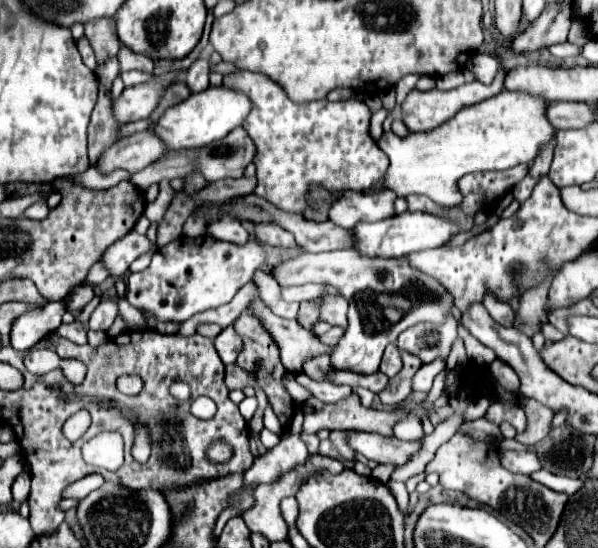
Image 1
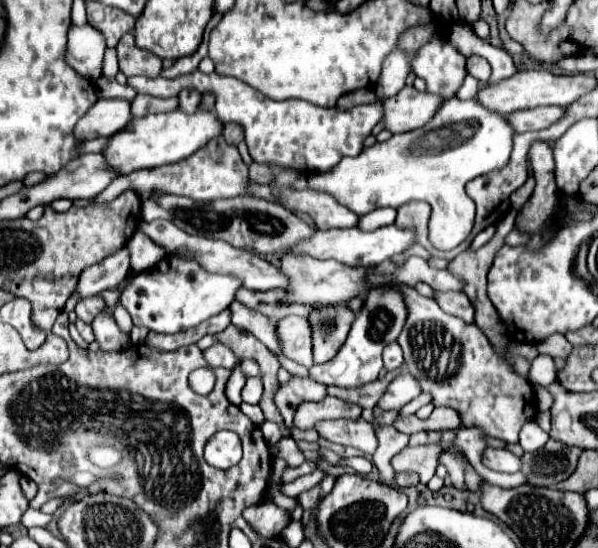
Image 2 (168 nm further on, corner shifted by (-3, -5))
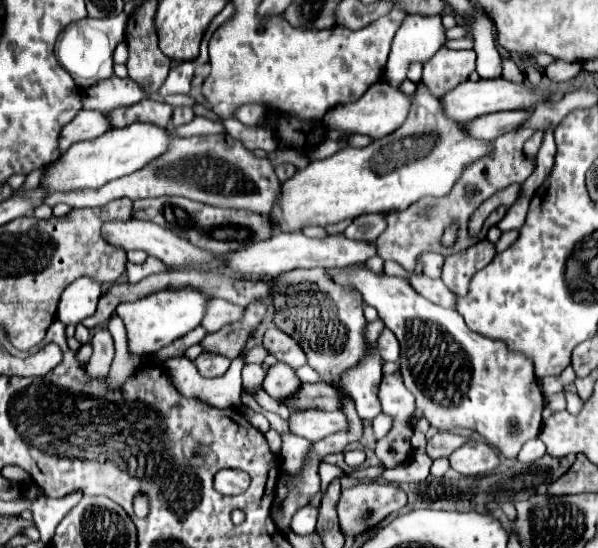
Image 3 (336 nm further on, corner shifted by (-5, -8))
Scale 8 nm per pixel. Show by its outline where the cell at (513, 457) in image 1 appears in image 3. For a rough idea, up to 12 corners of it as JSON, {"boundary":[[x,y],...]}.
{"boundary":[[469,440],[449,456],[463,476],[485,476],[501,464],[483,440]]}

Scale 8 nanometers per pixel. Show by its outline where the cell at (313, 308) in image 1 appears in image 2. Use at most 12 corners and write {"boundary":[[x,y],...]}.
{"boundary":[[301,317],[277,321],[281,351],[291,361],[311,367],[309,323]]}

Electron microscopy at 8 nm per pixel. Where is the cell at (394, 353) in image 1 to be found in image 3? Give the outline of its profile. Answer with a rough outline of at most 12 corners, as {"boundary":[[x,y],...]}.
{"boundary":[[391,330],[379,336],[379,354],[385,362],[399,360],[399,342]]}

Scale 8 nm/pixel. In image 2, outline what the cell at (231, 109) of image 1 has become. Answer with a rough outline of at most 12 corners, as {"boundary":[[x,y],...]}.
{"boundary":[[211,111],[145,115],[103,157],[127,175],[177,163],[219,137]]}

